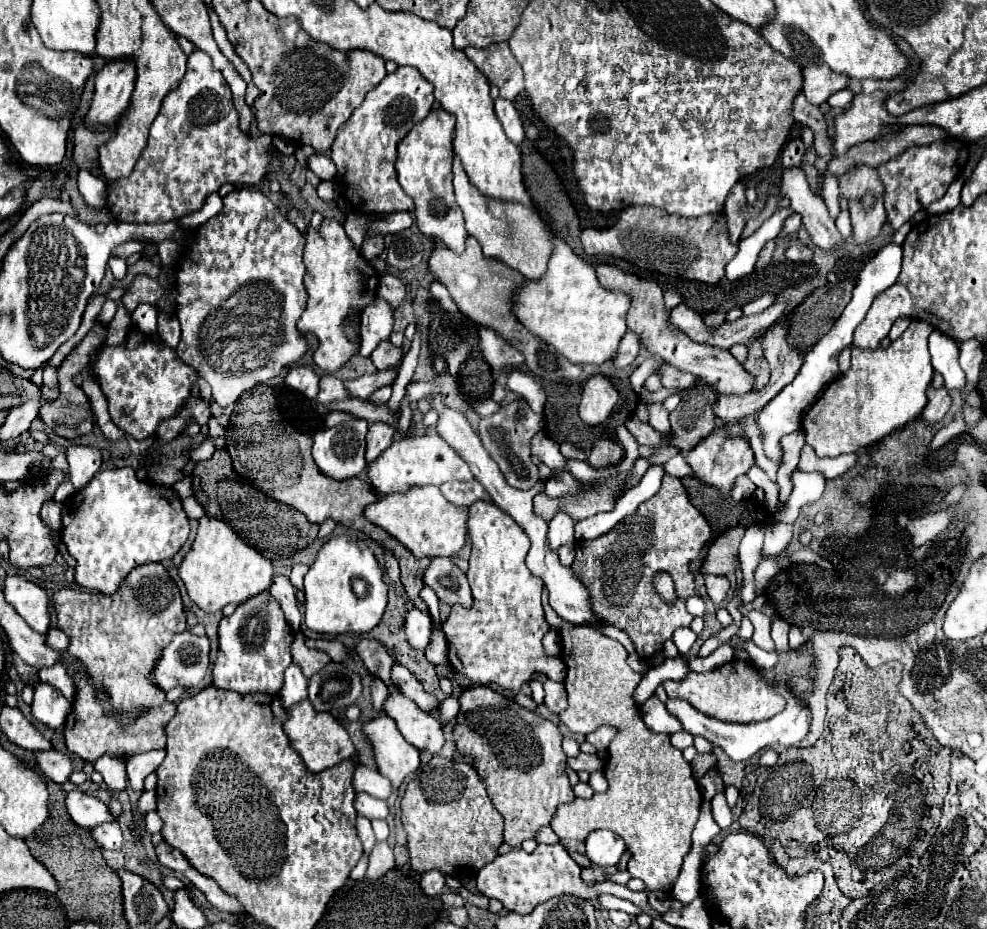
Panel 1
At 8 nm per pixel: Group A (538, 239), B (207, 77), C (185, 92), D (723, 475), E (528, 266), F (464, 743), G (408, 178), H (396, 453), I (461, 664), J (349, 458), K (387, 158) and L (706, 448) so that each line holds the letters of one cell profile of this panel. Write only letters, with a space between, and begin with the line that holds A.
A E
B C
D L
F
G
H
I
J
K

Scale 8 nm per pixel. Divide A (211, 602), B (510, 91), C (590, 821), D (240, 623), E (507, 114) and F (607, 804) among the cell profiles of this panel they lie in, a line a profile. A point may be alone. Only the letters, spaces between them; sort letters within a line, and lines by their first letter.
A
B
C F
D
E

